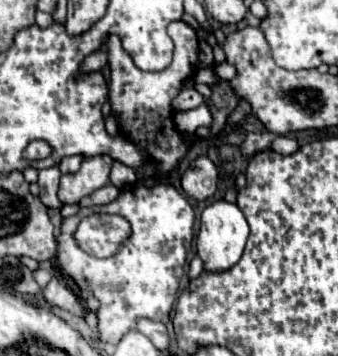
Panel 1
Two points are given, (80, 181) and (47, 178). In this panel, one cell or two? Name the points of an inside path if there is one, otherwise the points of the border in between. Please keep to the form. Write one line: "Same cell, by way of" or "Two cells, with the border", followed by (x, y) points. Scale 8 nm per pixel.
Two cells, with the border (63, 174), (60, 177), (57, 192), (58, 199), (60, 199), (60, 201), (63, 204)

